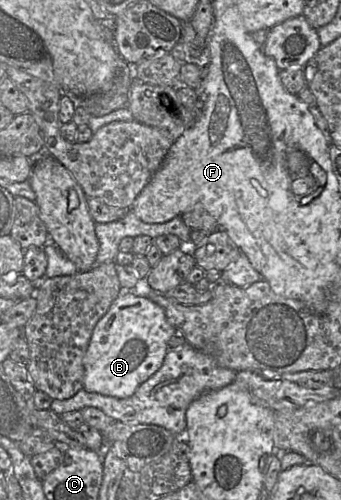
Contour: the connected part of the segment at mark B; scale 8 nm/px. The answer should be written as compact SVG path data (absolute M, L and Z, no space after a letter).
M122 288L106 314L96 323L83 358L83 389L116 398L128 398L140 384L151 377L163 364L168 351L167 343L175 328L167 321L164 309L148 297L135 295Z

